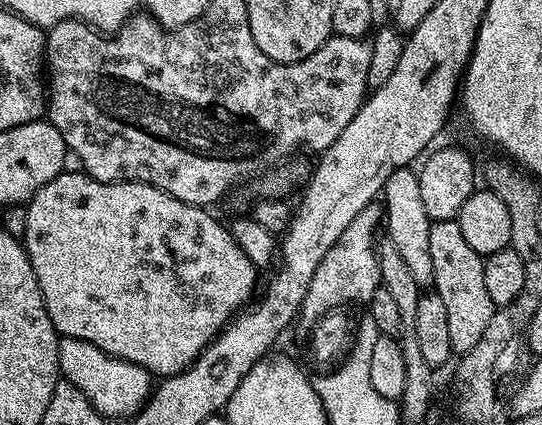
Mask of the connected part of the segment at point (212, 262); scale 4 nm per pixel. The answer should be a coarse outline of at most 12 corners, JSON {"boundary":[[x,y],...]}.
{"boundary":[[58,175],[25,204],[59,336],[180,373],[255,298],[205,207]]}

